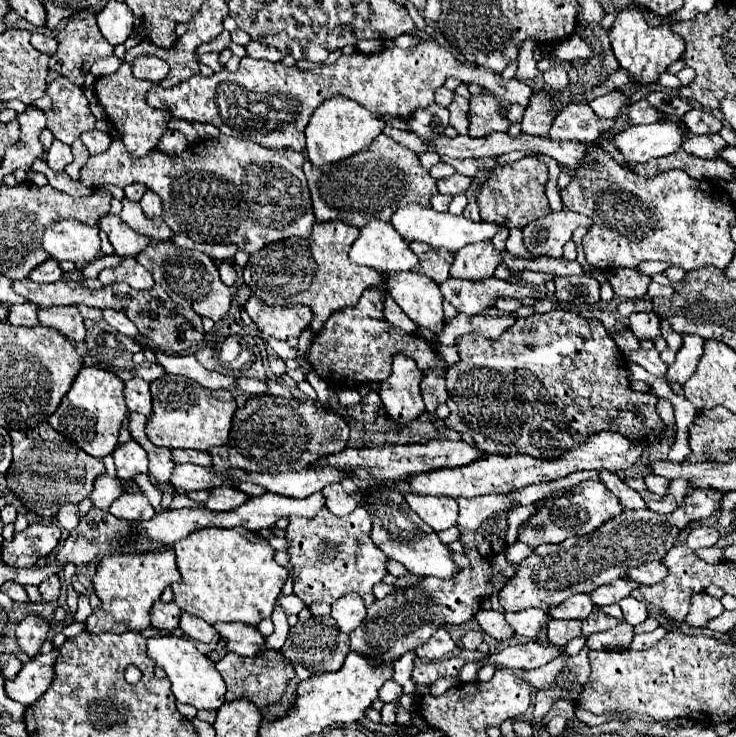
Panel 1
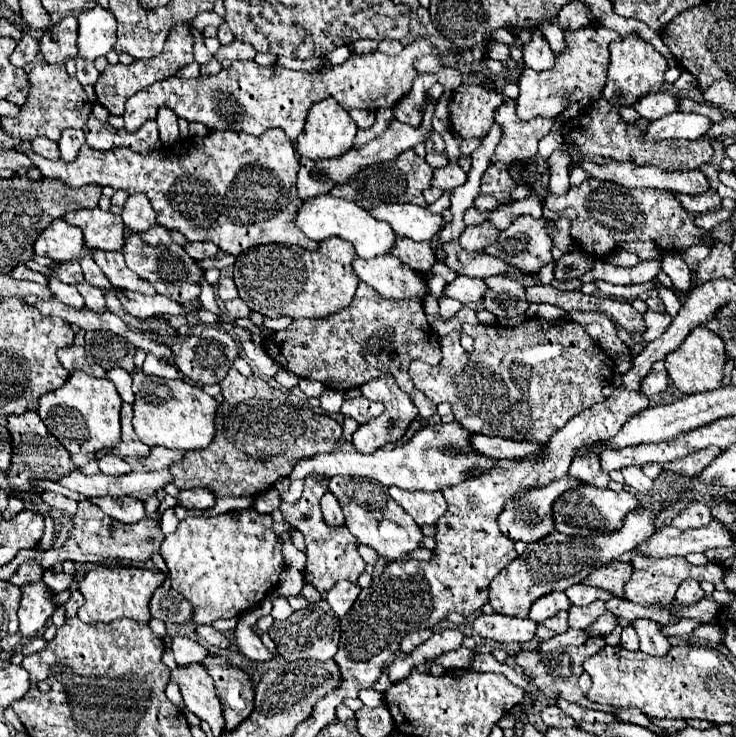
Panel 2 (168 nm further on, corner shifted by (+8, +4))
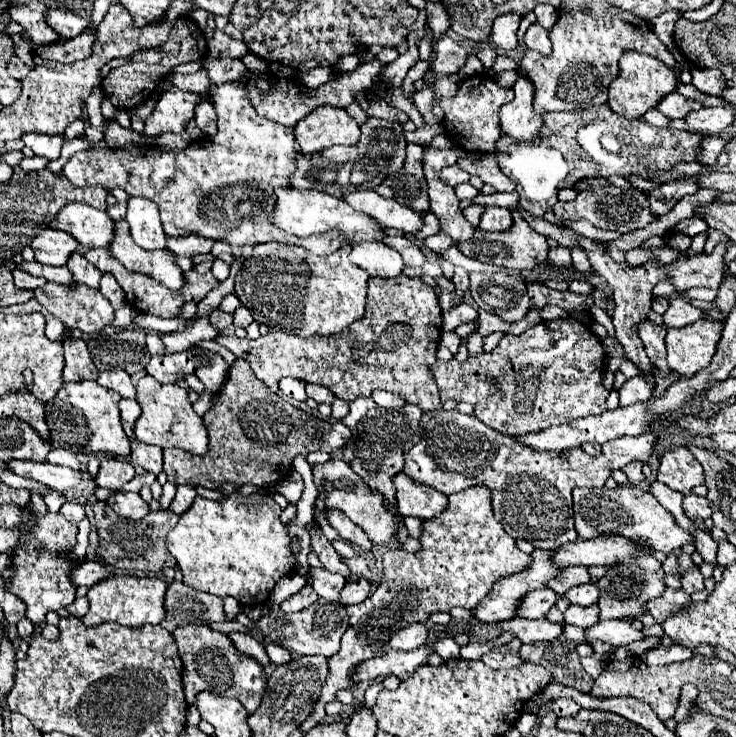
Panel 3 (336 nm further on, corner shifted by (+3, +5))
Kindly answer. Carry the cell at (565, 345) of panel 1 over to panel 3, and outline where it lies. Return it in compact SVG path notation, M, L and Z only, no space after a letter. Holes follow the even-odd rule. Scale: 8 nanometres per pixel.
M557 318L541 322L519 336L505 334L499 346L491 352L481 352L465 362L457 362L455 358L449 362L437 360L433 366L429 366L429 370L443 402L469 402L475 408L475 416L489 428L507 436L521 436L527 432L541 432L553 424L567 424L589 414L603 414L607 410L605 400L609 396L609 392L603 388L605 360L607 356L603 352L601 340L581 320Z

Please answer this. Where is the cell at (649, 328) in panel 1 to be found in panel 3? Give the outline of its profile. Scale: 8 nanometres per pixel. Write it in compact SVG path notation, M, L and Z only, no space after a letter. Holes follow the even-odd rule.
M679 296L669 300L669 308L663 314L665 328L683 328L697 320L701 320L701 310L693 308L685 298L679 298Z

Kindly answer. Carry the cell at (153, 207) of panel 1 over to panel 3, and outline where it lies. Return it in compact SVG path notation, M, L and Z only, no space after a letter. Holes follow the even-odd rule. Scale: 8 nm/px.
M129 198L127 208L127 222L131 228L133 240L145 250L167 248L165 246L165 232L159 220L157 204L147 198Z

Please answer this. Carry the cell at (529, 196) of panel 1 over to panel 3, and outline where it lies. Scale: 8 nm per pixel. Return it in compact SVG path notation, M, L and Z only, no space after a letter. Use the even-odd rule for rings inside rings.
M519 68L519 80L513 86L513 92L515 92L515 98L509 104L503 104L499 108L501 132L505 136L511 136L515 142L533 142L541 134L543 120L541 116L533 114L533 108L531 108L533 84L529 84L521 68Z

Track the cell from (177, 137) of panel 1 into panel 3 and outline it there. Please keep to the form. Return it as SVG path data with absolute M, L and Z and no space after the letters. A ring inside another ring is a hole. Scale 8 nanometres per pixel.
M169 88L159 96L157 110L149 116L149 122L145 122L143 134L157 136L161 132L173 132L183 134L187 128L187 122L193 118L193 110L197 106L197 98L201 94L185 92L179 88Z

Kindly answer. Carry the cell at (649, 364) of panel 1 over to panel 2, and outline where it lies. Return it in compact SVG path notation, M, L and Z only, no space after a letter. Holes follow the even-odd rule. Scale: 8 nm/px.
M568 311L564 313L564 317L568 315L570 321L574 323L580 323L594 341L598 341L600 347L604 349L610 349L610 351L616 351L616 353L622 353L626 355L628 353L628 347L616 337L617 329L614 329L614 325L604 313L592 313L592 311Z

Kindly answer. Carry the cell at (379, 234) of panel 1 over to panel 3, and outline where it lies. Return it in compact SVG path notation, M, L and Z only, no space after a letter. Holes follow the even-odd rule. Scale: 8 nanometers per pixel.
M281 188L277 190L277 208L273 210L273 224L293 236L311 236L323 234L329 230L339 230L349 242L383 242L387 236L387 228L381 226L369 214L353 210L345 200L335 198L331 194L319 190L297 190L297 188Z

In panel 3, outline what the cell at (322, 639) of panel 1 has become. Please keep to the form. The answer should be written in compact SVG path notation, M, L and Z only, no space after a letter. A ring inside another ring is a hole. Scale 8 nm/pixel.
M319 598L313 602L313 606L295 612L295 614L285 614L285 612L271 612L269 616L261 618L257 626L261 626L261 632L267 642L279 644L295 654L321 654L321 656L333 656L339 652L339 642L345 632L345 622L347 622L347 612L345 606L339 602L329 602Z

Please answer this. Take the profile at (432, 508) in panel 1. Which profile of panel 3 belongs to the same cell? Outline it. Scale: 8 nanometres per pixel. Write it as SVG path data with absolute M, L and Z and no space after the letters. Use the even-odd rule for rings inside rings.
M403 472L393 476L397 488L397 510L401 516L417 516L421 520L435 518L447 508L447 496L425 486L413 486Z

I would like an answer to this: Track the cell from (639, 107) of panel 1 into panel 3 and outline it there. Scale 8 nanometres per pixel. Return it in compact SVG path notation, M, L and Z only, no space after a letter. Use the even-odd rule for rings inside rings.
M674 91L666 95L657 106L655 106L661 114L665 114L667 118L683 118L685 114L689 114L689 110L699 110L703 108L699 102L691 102L691 100L686 99L683 95Z

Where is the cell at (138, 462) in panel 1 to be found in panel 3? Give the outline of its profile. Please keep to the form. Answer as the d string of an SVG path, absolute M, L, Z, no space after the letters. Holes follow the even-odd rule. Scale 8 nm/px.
M101 458L101 470L97 474L97 486L117 490L135 476L133 464L119 458Z

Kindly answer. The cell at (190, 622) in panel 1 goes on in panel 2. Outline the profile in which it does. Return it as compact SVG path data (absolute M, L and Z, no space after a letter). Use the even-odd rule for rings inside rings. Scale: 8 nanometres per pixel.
M198 625L196 635L198 635L198 637L200 637L200 641L202 641L202 643L206 643L206 645L230 647L230 639L228 639L224 633L216 631L212 625Z

